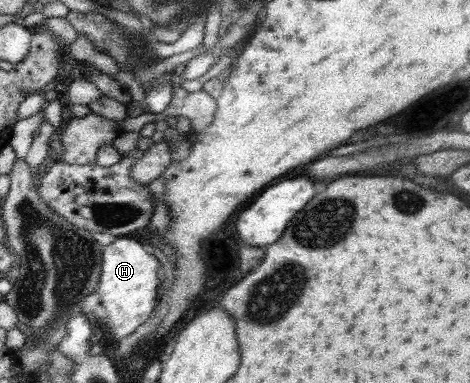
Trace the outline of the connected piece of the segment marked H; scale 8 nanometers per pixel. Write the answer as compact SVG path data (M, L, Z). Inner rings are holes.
M128 236L118 237L102 250L102 269L96 293L107 310L109 332L115 340L132 334L154 312L159 304L158 260L142 248L142 244Z

